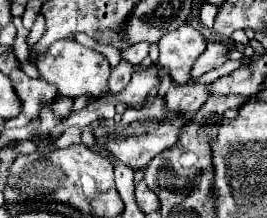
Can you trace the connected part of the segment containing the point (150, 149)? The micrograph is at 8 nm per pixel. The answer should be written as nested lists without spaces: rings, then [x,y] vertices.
[[[156,96],[154,102],[146,108],[140,110],[126,110],[126,114],[122,116],[120,122],[112,122],[112,120],[104,120],[100,122],[100,128],[94,132],[96,136],[96,148],[98,152],[102,152],[102,148],[108,154],[114,154],[114,158],[118,158],[120,162],[124,162],[128,168],[138,170],[142,166],[146,166],[156,154],[160,154],[162,150],[166,150],[168,146],[172,146],[178,140],[178,128],[180,124],[188,122],[188,118],[176,118],[172,120],[166,118],[166,110],[164,110],[164,98]]]

